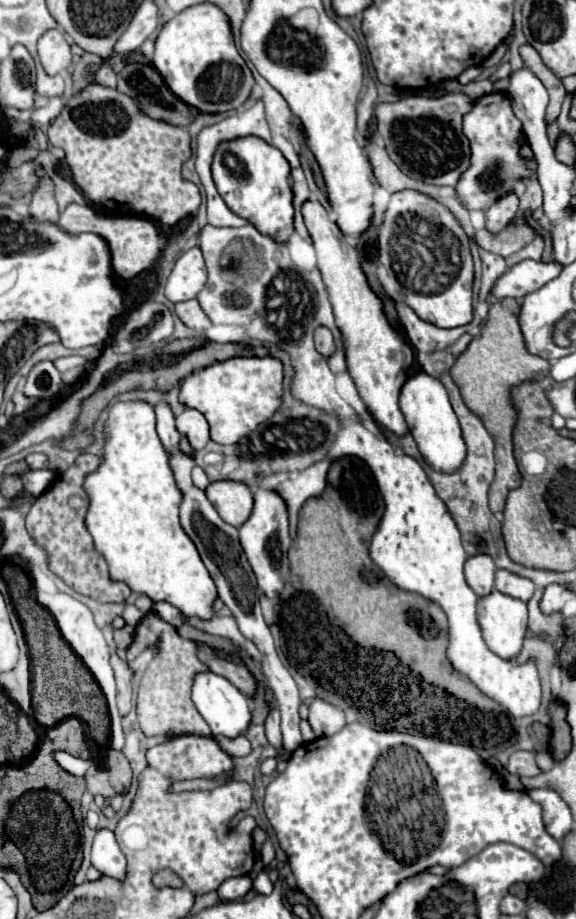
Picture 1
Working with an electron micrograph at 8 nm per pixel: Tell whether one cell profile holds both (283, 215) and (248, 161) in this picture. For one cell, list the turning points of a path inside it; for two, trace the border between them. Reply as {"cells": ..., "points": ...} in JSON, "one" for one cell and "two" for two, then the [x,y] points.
{"cells":"one","points":[[269,206],[259,208],[263,196]]}

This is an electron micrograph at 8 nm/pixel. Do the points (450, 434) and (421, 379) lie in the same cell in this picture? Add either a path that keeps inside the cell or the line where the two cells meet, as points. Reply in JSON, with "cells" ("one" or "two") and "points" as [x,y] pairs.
{"cells":"one","points":[[438,401]]}

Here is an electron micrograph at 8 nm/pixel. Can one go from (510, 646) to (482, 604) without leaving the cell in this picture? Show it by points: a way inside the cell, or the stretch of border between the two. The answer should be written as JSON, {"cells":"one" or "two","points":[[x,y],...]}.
{"cells":"one","points":[[499,626],[490,607]]}

